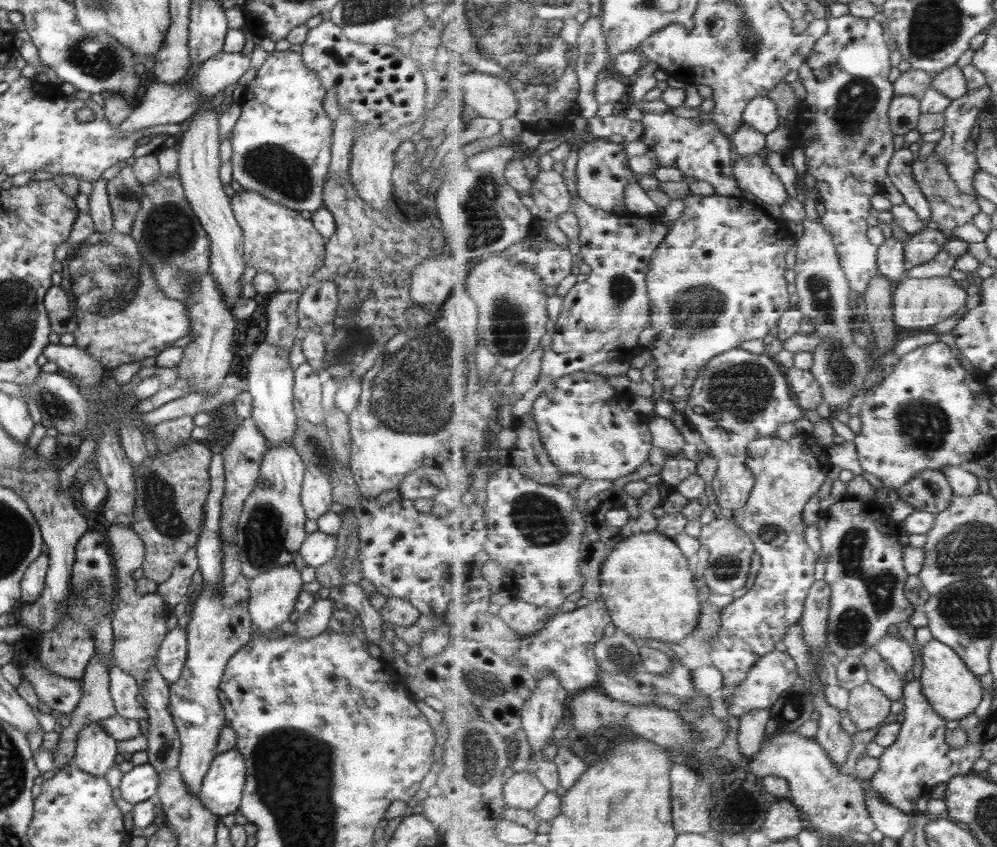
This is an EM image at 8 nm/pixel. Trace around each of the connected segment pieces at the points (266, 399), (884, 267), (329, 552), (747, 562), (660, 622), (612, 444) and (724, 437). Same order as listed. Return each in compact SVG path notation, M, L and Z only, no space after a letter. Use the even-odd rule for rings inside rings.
M261 341L249 355L245 375L247 392L251 395L250 417L269 444L283 441L291 445L295 430L295 413L292 407L294 369L289 362L287 349Z
M891 236L878 247L878 267L879 272L895 284L908 277L904 245L897 238Z
M316 531L306 536L298 554L305 565L315 569L334 562L335 551L336 536L329 536Z
M715 518L702 526L698 540L710 554L708 568L704 573L705 583L709 585L711 591L717 595L732 595L735 590L745 587L756 554L755 544L745 529L739 527L735 521Z
M657 530L633 535L619 542L619 545L607 557L607 561L603 563L601 570L599 576L601 591L603 599L607 602L607 608L610 608L614 626L638 642L639 638L652 638L664 643L679 644L685 636L691 637L698 627L702 604L696 578L689 570L689 562L685 554L670 537Z
M587 371L575 372L570 375L562 376L561 379L557 379L554 383L549 384L543 391L543 394L535 400L532 416L534 416L535 422L538 424L541 440L545 445L547 454L561 470L564 470L567 474L580 474L587 480L609 479L616 481L622 476L627 476L632 472L637 471L642 464L645 464L648 461L651 449L654 447L654 436L650 431L648 419L641 413L637 413L637 411L631 409L630 395L611 386L603 376L605 376L605 374L588 373Z
M739 347L714 356L699 370L689 370L687 378L679 382L680 387L689 390L683 412L718 460L714 493L723 508L743 508L755 486L755 475L746 463L750 444L763 437L775 437L779 427L803 418L801 407L793 402L787 379L772 357ZM711 414L718 414L719 419L713 421Z

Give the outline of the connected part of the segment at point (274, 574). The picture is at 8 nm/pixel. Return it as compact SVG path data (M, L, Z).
M293 563L271 568L249 580L247 610L255 631L273 630L287 621L301 590L300 572L295 570Z

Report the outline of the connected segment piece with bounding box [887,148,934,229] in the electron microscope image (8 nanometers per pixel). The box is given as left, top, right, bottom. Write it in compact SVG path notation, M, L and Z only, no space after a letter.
M897 149L893 152L893 158L889 160L887 176L901 194L904 194L906 203L918 212L918 215L926 222L926 228L933 228L932 210L928 198L921 192L917 180L914 178L913 163L918 156L909 149Z

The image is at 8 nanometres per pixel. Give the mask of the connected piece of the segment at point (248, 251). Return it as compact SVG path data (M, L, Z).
M243 189L241 192L234 192L229 200L234 219L241 231L240 248L244 266L249 266L256 272L269 272L275 279L276 292L301 292L310 283L313 271L324 259L326 239L321 237L312 227L311 221L303 219L298 211L271 202L255 192Z

